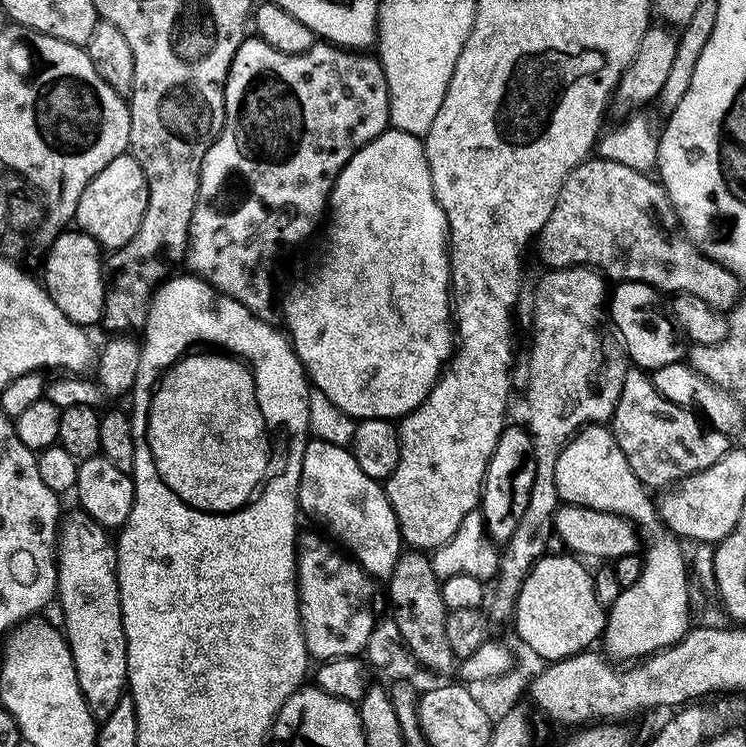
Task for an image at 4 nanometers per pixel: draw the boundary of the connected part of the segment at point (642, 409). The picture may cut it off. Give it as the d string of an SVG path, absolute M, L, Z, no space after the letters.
M644 370L628 372L610 427L618 446L622 446L622 454L626 454L626 462L630 462L630 470L634 470L634 474L649 490L667 490L679 480L685 480L688 476L714 466L714 462L721 460L730 447L728 435L720 433L705 423L691 407L675 404L664 397L657 390L651 375Z

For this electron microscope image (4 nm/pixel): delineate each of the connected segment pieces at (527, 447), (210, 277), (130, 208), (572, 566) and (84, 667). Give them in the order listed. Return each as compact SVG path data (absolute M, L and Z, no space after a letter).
M509 423L498 438L498 446L494 446L484 488L480 492L479 511L484 514L484 527L488 529L488 535L493 541L506 542L510 534L514 534L514 526L518 526L518 518L522 518L526 502L530 502L530 486L534 486L535 473L536 459L531 434L523 423Z
M255 34L244 39L234 54L224 83L224 125L221 126L215 140L204 151L204 157L200 163L200 185L192 219L190 250L205 264L204 272L202 272L203 279L220 289L221 293L243 301L257 313L264 314L267 308L279 306L280 295L283 294L284 287L292 280L291 268L296 260L295 252L319 230L320 223L322 223L321 228L325 223L326 213L330 208L332 187L338 174L346 166L346 162L350 162L350 158L357 150L369 144L376 136L381 136L389 127L388 87L384 67L380 65L375 55L368 55L372 54L345 50L327 42L313 42L305 52L286 54L282 50L274 50L274 46L270 46Z
M131 154L114 158L92 179L82 190L82 198L78 202L75 223L81 224L83 235L96 239L101 249L124 248L140 235L140 227L148 209L148 187L142 174L142 166L138 166Z
M545 554L526 574L522 582L522 590L518 590L516 608L510 617L511 623L516 623L516 640L521 640L540 654L547 662L566 659L578 653L591 649L592 644L601 639L604 634L604 621L606 619L605 605L600 605L596 597L596 584L592 576L583 568L581 561L575 555L563 554L564 556L552 556Z
M76 506L73 512L65 511L60 517L60 526L56 538L56 590L58 604L64 611L62 631L68 642L68 649L74 662L74 670L78 674L78 686L88 703L88 709L97 722L104 721L119 699L126 695L128 683L128 651L124 637L122 622L122 606L120 605L120 587L116 577L116 544L109 533L94 518L84 513L84 509Z

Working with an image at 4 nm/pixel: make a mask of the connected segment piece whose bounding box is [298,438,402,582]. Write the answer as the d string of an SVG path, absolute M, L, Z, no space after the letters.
M309 439L302 454L298 508L303 515L305 512L310 519L317 520L319 527L358 561L369 576L384 582L392 575L402 551L400 523L384 493L383 483L370 478L358 466L345 445Z

